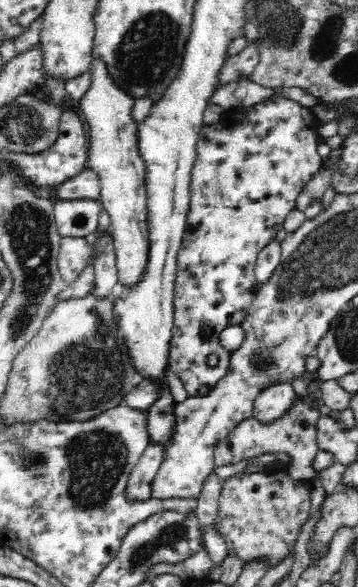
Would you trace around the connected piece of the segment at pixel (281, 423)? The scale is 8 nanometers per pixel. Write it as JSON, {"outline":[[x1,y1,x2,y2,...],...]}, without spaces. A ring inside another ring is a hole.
{"outline":[[315,381,308,385,307,400,298,396,293,409,269,425,258,422,253,416,238,422,234,430,230,430,228,436,215,446,215,465,219,467,236,464,242,460,262,456,262,454,281,451,291,456,289,462,286,463,286,469,292,478,297,482,310,481,316,475,313,462,319,450,316,444,316,425,314,425,316,420,321,417,318,409,321,402,317,392,318,383]]}

